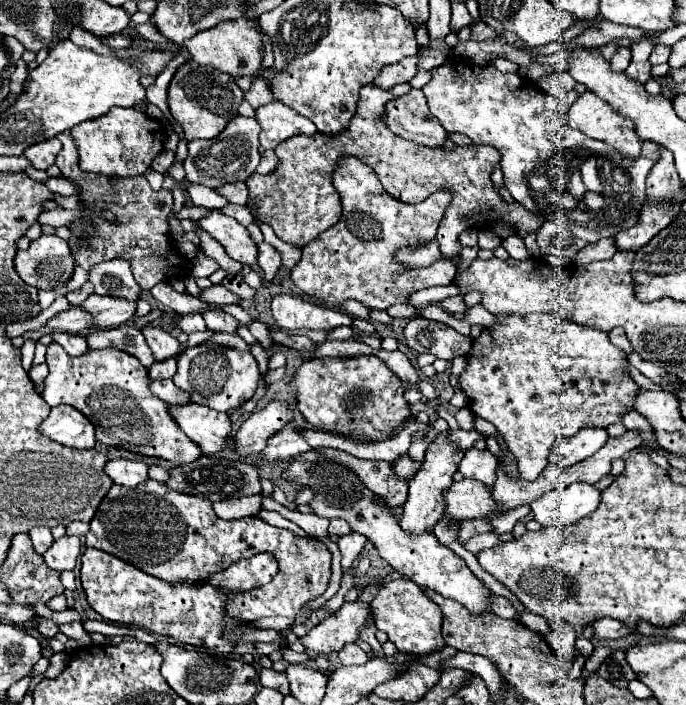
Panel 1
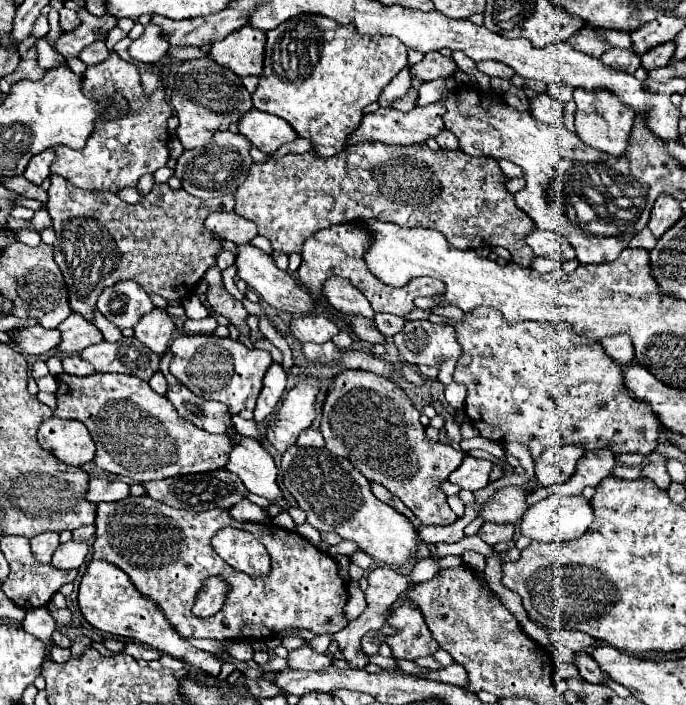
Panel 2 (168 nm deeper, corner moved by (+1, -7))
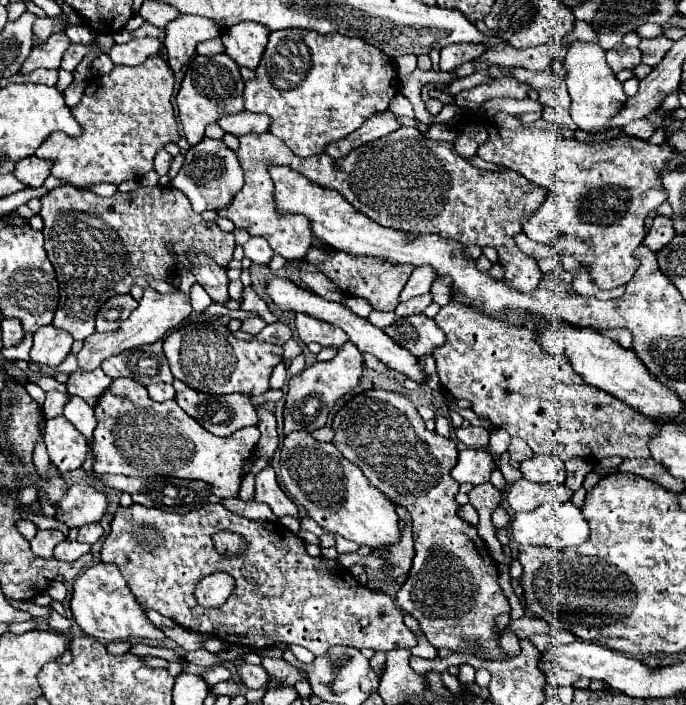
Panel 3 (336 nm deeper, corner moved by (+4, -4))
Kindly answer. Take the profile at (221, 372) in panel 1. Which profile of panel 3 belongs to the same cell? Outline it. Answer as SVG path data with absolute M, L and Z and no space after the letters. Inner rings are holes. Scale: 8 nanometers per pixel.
M220 322L186 324L174 330L164 340L164 354L168 358L174 378L186 382L186 386L206 392L206 394L244 394L260 396L270 386L272 368L282 360L282 348L268 342L236 340L232 332Z

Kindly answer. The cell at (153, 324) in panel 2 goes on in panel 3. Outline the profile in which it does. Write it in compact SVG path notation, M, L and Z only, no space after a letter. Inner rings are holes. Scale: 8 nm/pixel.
M146 288L144 290L144 296L142 300L138 302L138 308L130 314L128 320L122 322L122 326L114 332L106 332L106 334L92 334L86 338L84 342L84 348L78 352L78 366L82 370L96 370L104 358L112 356L112 354L118 354L122 350L128 350L128 348L134 348L134 346L144 346L144 344L154 344L156 340L168 336L172 330L176 330L184 320L186 316L192 312L192 306L188 302L188 298L180 292L180 290L174 290L172 294L160 294L152 288Z

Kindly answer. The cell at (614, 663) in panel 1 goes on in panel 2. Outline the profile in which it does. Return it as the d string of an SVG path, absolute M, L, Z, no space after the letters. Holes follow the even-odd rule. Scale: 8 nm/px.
M575 651L575 667L579 669L581 677L587 683L601 683L601 677L605 677L605 673L601 669L597 669L597 663L593 663L591 655L587 655L587 651Z

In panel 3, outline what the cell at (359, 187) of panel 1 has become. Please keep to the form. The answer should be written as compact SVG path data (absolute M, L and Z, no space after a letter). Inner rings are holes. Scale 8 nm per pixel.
M316 242L316 244L312 244L310 246L310 250L308 250L308 254L306 254L306 262L310 262L310 264L314 264L322 274L326 274L336 286L340 286L340 290L344 292L344 294L348 294L348 296L358 296L358 298L364 298L374 310L394 310L398 304L400 304L400 292L402 292L402 288L404 288L404 284L406 284L408 278L410 277L410 271L409 267L406 266L412 266L412 265L400 265L400 266L392 266L390 262L384 262L384 260L380 260L378 258L370 258L370 257L364 257L364 256L359 256L359 257L354 257L350 256L350 254L346 254L346 252L342 252L342 250L336 250L336 248L330 248L328 244L322 244L322 242Z

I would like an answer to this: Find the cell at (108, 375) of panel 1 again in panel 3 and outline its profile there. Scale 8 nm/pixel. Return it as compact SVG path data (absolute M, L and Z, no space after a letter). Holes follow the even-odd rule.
M114 378L110 388L102 394L102 400L94 406L96 416L96 430L94 430L94 474L122 474L122 476L134 476L134 478L154 478L154 476L166 476L166 478L190 478L190 480L204 480L208 484L216 484L216 496L220 498L234 498L240 490L240 466L246 458L252 458L258 440L260 430L256 426L242 428L234 432L228 438L212 436L208 430L204 430L196 420L192 420L174 400L166 402L154 402L150 400L146 388L134 380L126 378Z

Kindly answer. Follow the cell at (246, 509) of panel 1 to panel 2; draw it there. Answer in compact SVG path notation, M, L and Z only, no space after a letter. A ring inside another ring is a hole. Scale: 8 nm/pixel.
M241 499L235 507L231 507L229 509L229 513L233 513L233 517L237 519L237 521L267 521L267 517L265 517L265 511L261 509L261 507L257 507L257 505L253 505L251 501L247 501L247 499Z

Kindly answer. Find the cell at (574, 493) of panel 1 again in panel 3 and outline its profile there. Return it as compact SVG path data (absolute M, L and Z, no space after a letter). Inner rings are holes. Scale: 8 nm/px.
M572 502L566 504L542 504L536 510L514 514L514 520L510 524L512 536L518 544L534 544L534 546L550 546L556 550L568 548L568 546L578 546L588 538L588 524L580 512L578 506Z

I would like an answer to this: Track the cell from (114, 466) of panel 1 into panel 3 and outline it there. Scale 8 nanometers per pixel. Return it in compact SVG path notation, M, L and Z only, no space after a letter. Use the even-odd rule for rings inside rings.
M88 484L70 486L66 496L60 500L60 510L56 514L68 528L84 526L90 522L100 522L108 508L108 496Z

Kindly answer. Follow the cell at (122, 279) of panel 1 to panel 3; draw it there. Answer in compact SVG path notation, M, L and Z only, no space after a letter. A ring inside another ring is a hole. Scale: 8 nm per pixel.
M118 294L98 310L96 316L96 332L112 332L118 330L122 320L130 316L130 312L138 306L138 302L130 294Z

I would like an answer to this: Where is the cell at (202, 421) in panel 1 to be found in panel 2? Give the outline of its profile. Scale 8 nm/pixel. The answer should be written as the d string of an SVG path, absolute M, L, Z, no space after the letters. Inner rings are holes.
M231 431L229 437L233 437L237 445L229 455L227 469L237 473L251 493L261 495L267 501L283 499L283 493L277 485L277 467L273 457L255 439L241 437L235 431Z

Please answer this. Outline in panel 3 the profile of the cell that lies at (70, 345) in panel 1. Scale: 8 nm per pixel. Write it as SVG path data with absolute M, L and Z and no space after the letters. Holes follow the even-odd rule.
M100 368L90 370L90 372L76 370L76 372L72 372L68 376L68 384L66 386L68 386L68 394L80 396L90 406L94 406L96 400L98 400L98 396L110 386L110 380L112 378L108 378Z

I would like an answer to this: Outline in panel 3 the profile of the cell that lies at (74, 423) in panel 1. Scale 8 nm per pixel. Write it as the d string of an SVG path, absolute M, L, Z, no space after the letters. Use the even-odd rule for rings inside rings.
M64 416L46 420L44 444L52 464L56 464L62 474L80 468L88 454L86 436L78 432Z

